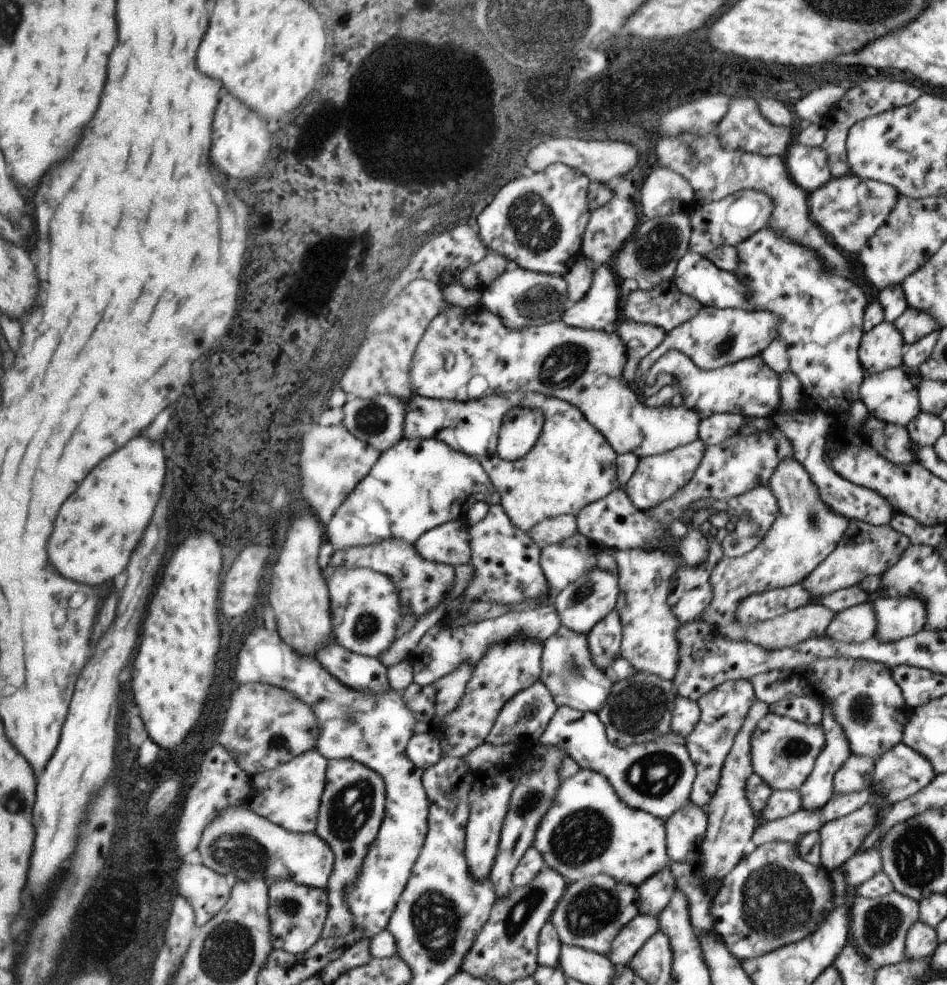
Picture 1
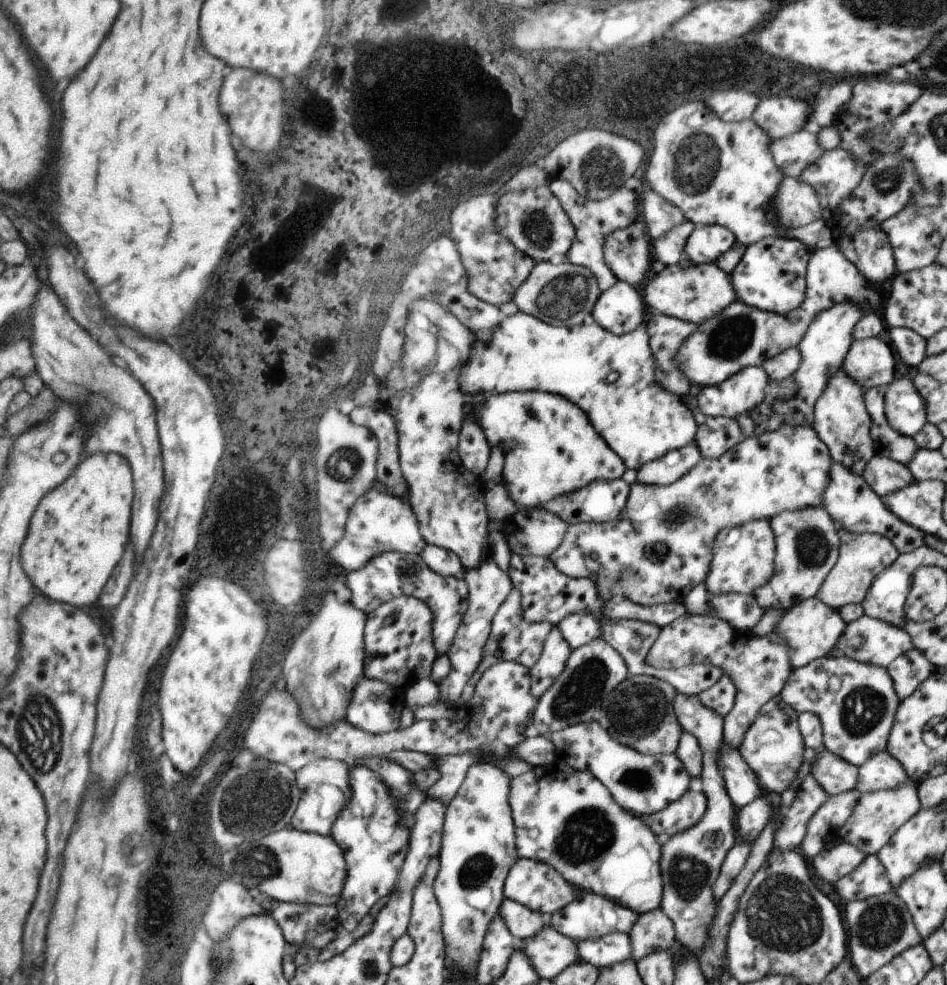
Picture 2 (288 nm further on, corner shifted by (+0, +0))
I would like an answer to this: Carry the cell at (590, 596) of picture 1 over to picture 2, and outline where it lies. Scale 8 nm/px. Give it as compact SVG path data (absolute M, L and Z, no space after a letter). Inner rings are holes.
M569 614L565 622L557 624L557 628L573 650L593 642L595 638L601 638L601 622L595 614Z

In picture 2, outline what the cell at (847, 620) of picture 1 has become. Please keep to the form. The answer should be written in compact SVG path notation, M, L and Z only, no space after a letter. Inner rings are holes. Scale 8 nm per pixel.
M815 598L803 600L799 604L795 604L793 608L787 608L783 612L783 618L773 628L773 632L779 634L789 646L789 654L793 656L791 670L805 666L813 660L827 658L829 652L833 650L833 646L837 646L837 642L845 634L845 630L847 630L847 624L845 624L845 620L841 620L839 612L835 612L833 608L825 606L821 600L815 600Z

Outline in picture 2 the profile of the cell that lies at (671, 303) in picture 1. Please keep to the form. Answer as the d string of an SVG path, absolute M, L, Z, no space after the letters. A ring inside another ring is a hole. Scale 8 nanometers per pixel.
M679 264L665 266L643 288L645 306L657 310L663 316L671 316L671 318L677 318L681 322L689 322L695 326L717 316L731 302L737 302L737 298L729 284L729 276L725 272L721 272L715 264L687 266L687 268L681 268Z

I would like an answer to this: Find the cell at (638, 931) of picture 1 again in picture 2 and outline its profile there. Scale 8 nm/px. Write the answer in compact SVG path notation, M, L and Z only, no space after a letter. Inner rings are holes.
M605 934L601 938L589 938L575 942L577 944L577 958L581 962L587 962L595 968L607 968L617 966L619 962L633 958L633 940L629 940L629 934Z

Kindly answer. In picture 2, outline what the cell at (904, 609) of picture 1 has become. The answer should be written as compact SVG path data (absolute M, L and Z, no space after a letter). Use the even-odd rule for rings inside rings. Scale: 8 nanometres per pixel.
M863 614L861 618L847 624L845 634L837 642L837 646L833 646L829 656L845 656L845 658L851 658L851 660L861 662L861 664L887 668L897 658L901 658L901 654L905 654L909 650L913 650L913 640L909 638L909 632L905 632L903 628L893 626L889 622L881 622L881 620L875 620L875 618L869 618Z

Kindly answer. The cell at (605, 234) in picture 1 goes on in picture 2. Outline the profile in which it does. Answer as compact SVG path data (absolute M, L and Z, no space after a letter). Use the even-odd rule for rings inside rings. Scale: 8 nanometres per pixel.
M641 222L633 226L613 230L603 242L603 262L607 270L629 286L641 284L645 274L651 270L651 238L645 236Z

